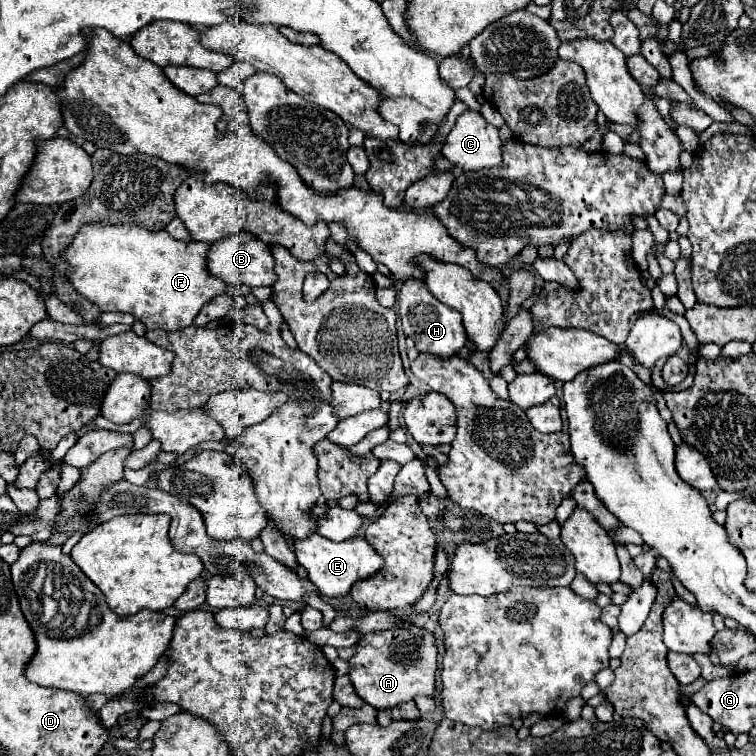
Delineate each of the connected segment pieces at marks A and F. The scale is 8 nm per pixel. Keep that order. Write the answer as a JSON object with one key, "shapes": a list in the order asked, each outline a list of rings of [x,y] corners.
{"shapes":[[[[411,624],[407,630],[401,626],[361,636],[361,640],[357,642],[357,654],[349,660],[349,676],[357,694],[377,710],[391,710],[393,706],[411,702],[419,694],[433,698],[435,674],[435,634],[417,624]]],[[[85,224],[79,234],[73,238],[71,246],[63,252],[63,258],[69,262],[69,280],[75,290],[95,302],[105,312],[129,312],[141,320],[147,330],[183,330],[193,324],[193,318],[207,306],[215,296],[225,294],[227,284],[217,276],[209,274],[207,268],[207,242],[185,242],[169,236],[167,230],[149,232],[135,224],[107,226],[107,224]]]]}

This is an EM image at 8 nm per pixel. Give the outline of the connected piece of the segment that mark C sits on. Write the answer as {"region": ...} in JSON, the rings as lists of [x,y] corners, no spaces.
{"region":[[[467,110],[465,114],[461,114],[453,126],[453,130],[449,132],[449,136],[445,138],[443,144],[443,156],[455,164],[459,170],[463,172],[473,172],[473,170],[481,170],[481,168],[491,168],[491,166],[499,166],[503,156],[501,156],[501,146],[503,142],[499,140],[499,130],[491,124],[485,122],[485,118],[479,112]]]}

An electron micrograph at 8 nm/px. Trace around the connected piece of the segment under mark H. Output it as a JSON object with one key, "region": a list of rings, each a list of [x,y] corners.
{"region":[[[409,280],[401,286],[399,290],[399,316],[403,320],[403,332],[413,338],[415,348],[421,354],[431,354],[435,358],[453,358],[457,356],[467,342],[463,324],[461,324],[461,314],[445,304],[441,304],[425,286],[421,280]]]}

